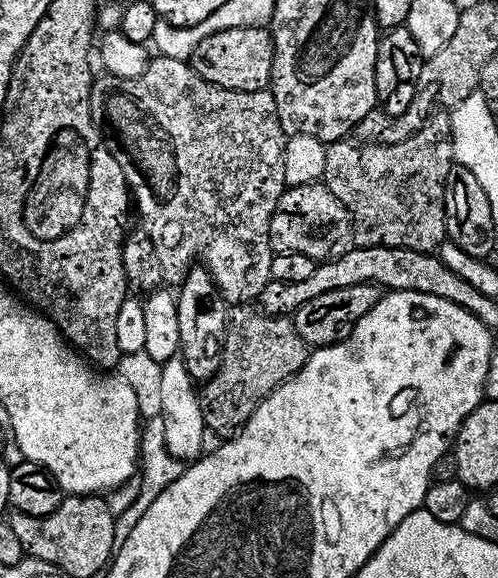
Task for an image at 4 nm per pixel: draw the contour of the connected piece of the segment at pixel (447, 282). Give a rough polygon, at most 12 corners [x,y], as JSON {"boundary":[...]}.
{"boundary":[[353,247],[305,286],[261,294],[289,316],[316,296],[367,284],[476,309],[476,290],[438,255]]}

